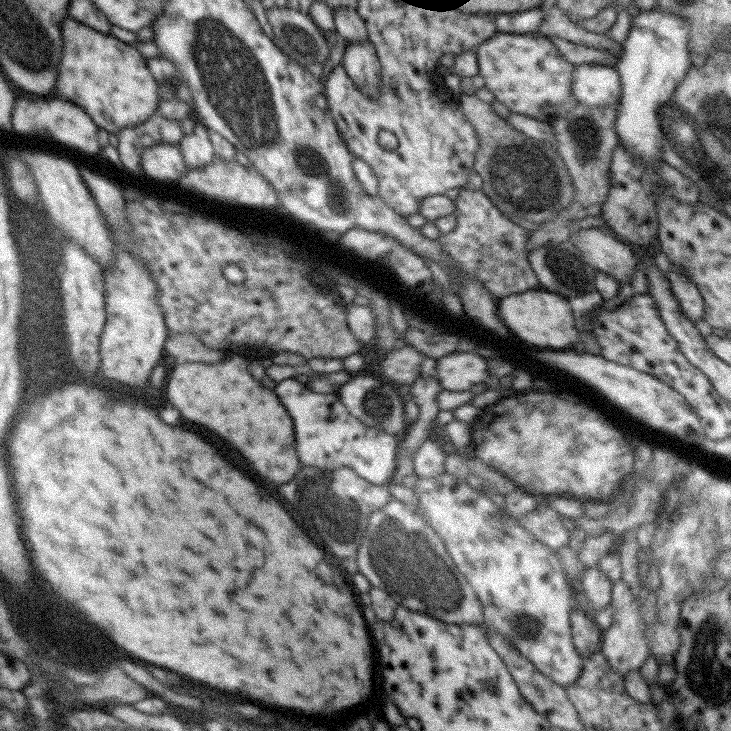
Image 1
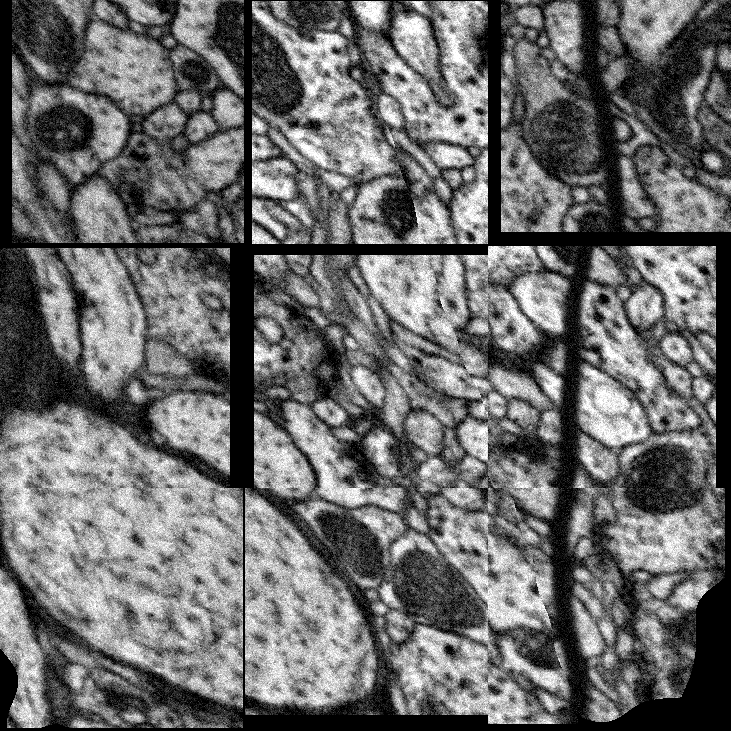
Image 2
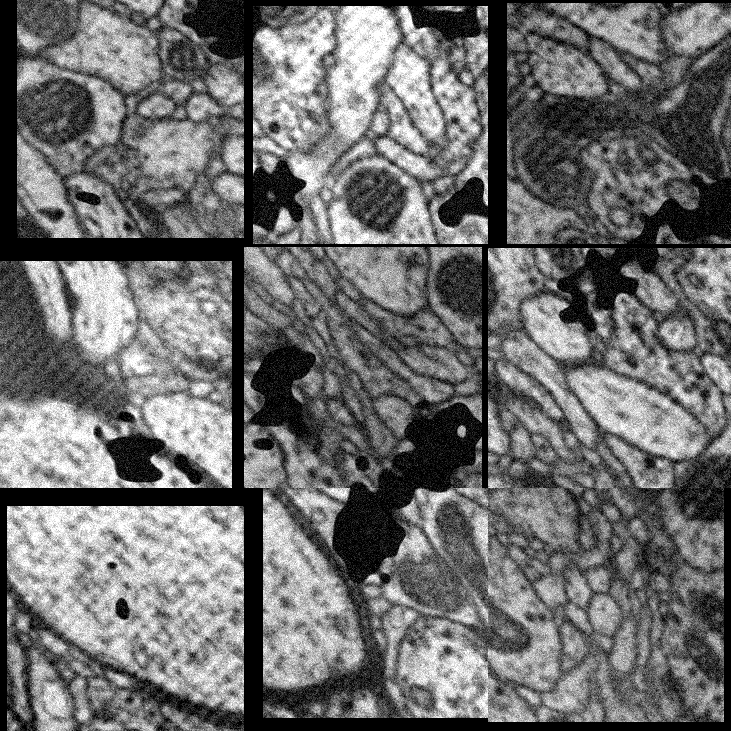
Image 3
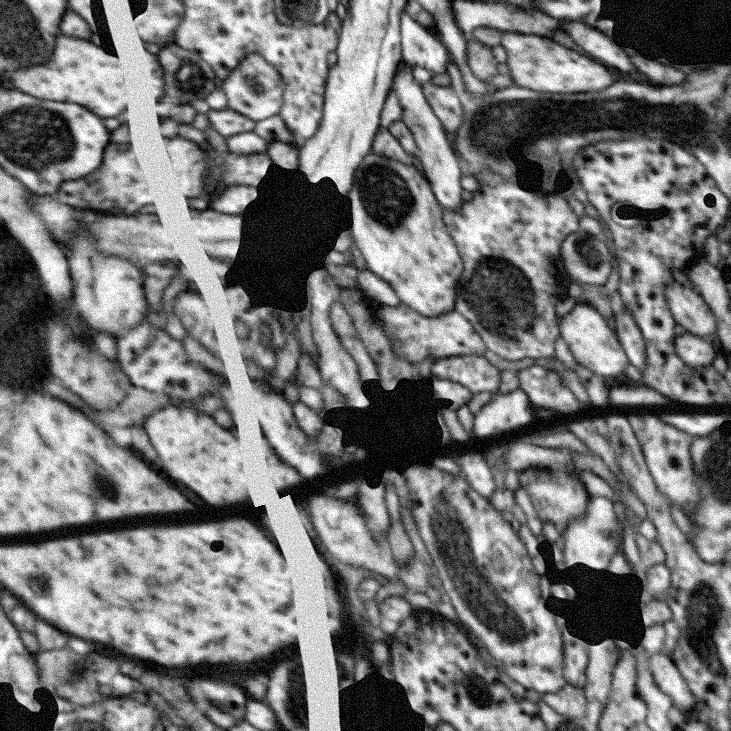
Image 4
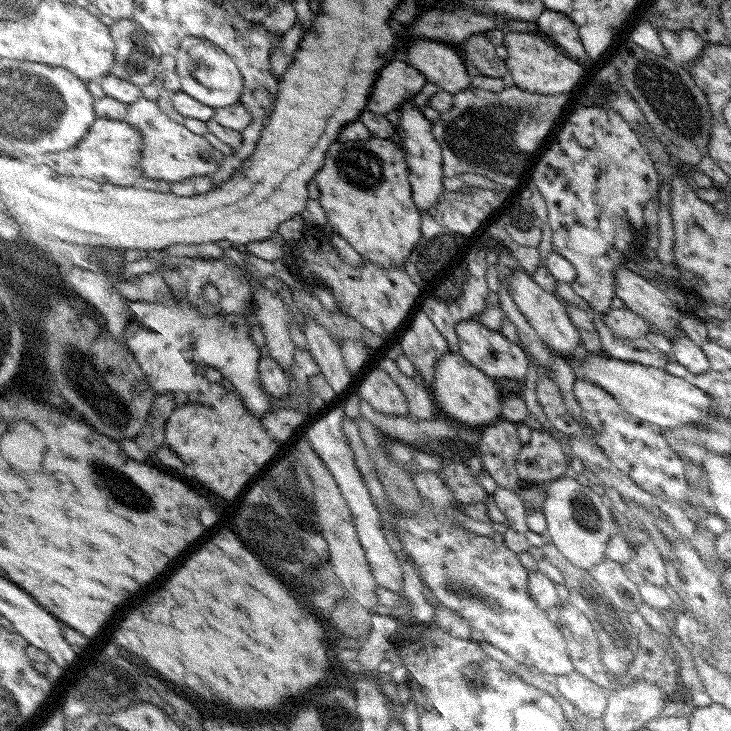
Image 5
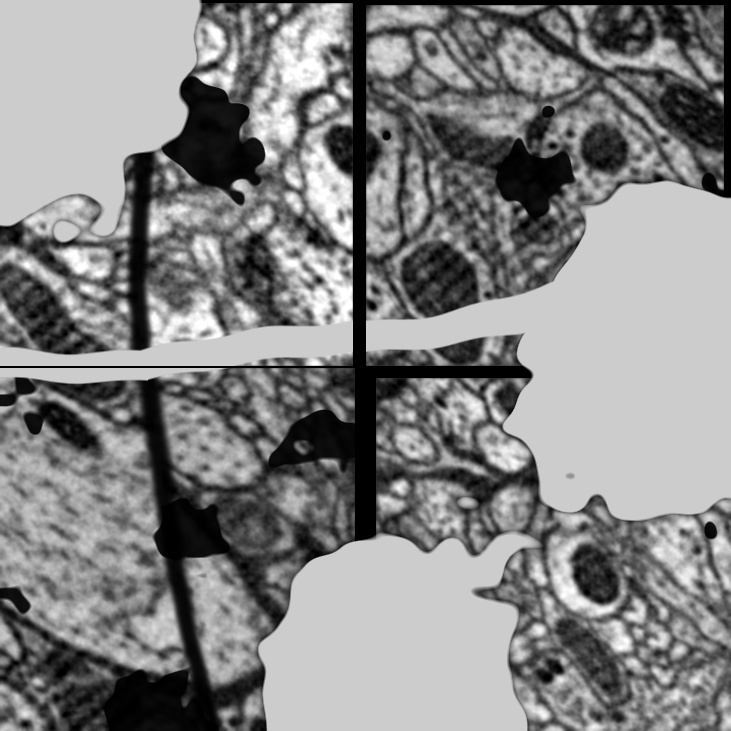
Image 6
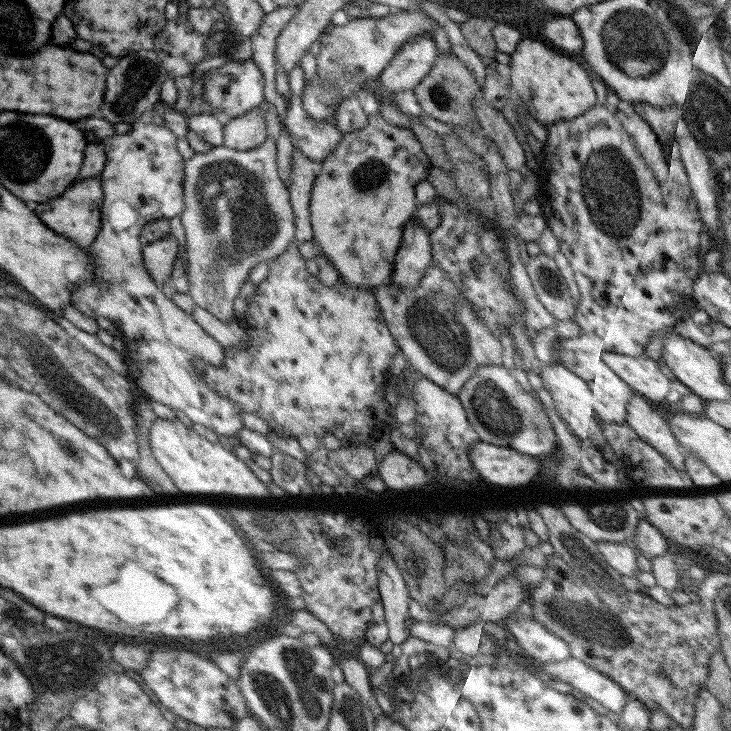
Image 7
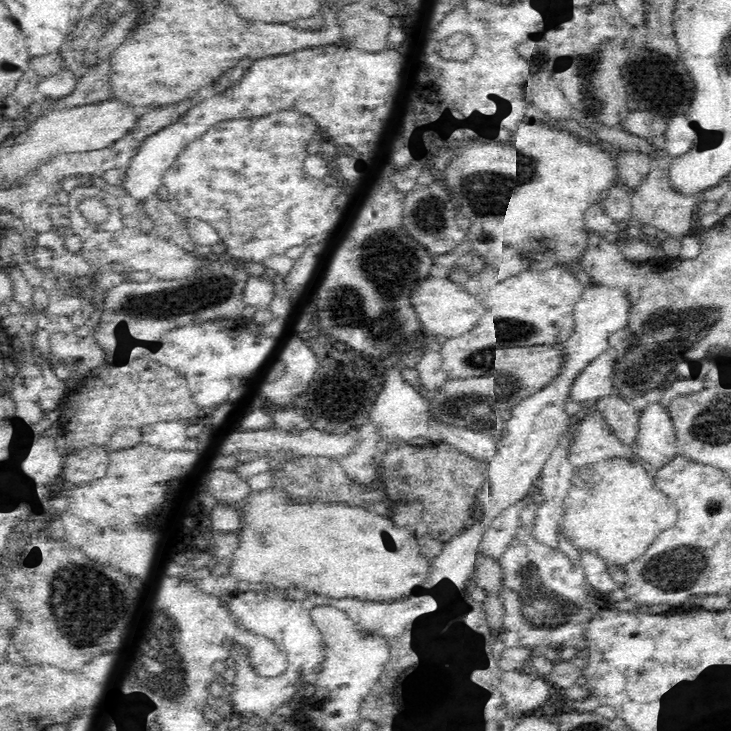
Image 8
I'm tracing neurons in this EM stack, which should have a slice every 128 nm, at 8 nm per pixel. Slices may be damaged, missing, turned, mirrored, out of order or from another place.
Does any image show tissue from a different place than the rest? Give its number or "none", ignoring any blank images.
8

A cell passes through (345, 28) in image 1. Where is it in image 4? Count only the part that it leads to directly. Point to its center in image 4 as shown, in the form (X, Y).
(416, 44)

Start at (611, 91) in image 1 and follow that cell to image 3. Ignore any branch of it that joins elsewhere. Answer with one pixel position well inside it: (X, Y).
(607, 57)

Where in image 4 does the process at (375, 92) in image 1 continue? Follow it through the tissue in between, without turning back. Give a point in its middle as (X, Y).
(440, 164)

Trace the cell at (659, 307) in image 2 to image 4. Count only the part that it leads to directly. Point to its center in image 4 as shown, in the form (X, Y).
(698, 352)

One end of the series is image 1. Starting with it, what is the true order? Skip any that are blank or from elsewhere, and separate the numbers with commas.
1, 2, 3, 4, 5, 6, 7

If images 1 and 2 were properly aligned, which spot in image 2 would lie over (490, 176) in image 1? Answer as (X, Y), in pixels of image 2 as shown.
(535, 132)

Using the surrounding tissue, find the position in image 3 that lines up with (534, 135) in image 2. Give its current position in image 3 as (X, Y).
(521, 164)

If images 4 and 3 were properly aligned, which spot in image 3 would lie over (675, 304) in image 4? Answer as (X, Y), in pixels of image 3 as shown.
(649, 301)

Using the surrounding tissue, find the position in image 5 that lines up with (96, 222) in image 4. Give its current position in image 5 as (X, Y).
(92, 196)

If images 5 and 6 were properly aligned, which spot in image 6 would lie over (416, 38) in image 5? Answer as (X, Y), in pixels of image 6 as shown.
(406, 17)

